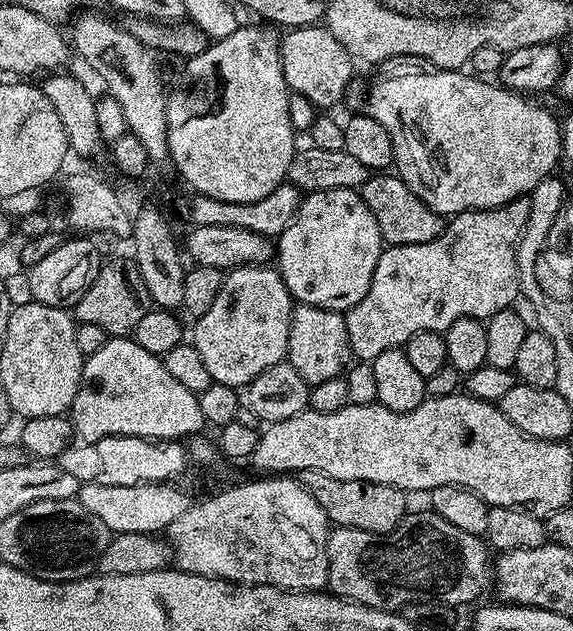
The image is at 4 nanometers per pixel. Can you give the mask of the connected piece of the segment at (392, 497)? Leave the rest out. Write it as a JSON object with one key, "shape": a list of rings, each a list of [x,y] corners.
{"shape":[[[299,470],[296,477],[305,490],[312,492],[316,504],[324,508],[327,518],[334,526],[360,528],[373,534],[387,534],[401,524],[408,513],[407,491],[398,490],[394,486],[356,480],[336,480],[336,476],[324,476],[324,472],[311,470]]]}

